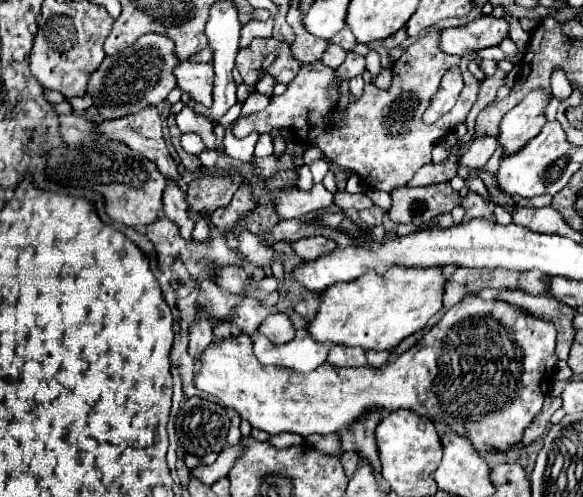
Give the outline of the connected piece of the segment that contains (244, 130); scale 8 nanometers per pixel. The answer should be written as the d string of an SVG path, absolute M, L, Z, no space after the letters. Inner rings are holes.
M432 28L424 36L420 36L404 54L394 62L392 68L392 84L388 90L376 88L374 84L366 84L360 100L348 102L348 108L342 118L336 114L336 106L328 100L326 88L336 82L334 70L324 66L320 60L304 64L296 78L288 84L286 92L282 96L272 96L272 102L266 110L240 116L232 132L236 138L246 138L252 132L270 132L272 128L292 128L298 134L298 138L304 138L308 145L314 145L330 160L334 160L342 168L354 170L368 188L392 192L400 186L404 186L418 168L432 162L432 148L450 134L456 124L464 122L470 108L474 106L480 90L480 80L476 80L468 64L476 62L482 64L482 58L478 52L466 54L466 56L452 56L446 54L440 48L440 30ZM452 66L460 66L464 72L464 88L458 96L458 104L436 120L434 124L424 124L422 114L430 106L430 100L438 92L440 80ZM294 118L294 122L292 122Z

